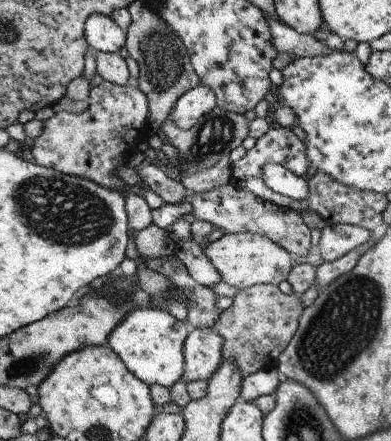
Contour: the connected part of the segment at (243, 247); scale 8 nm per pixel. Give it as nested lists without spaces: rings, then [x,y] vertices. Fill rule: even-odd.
[[[225,232],[219,239],[208,242],[202,249],[202,253],[210,261],[210,265],[218,271],[220,281],[237,290],[256,284],[277,286],[280,281],[286,279],[291,268],[291,260],[287,251],[284,251],[276,243],[272,243],[270,239],[251,233]]]

